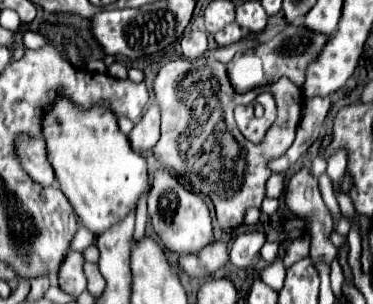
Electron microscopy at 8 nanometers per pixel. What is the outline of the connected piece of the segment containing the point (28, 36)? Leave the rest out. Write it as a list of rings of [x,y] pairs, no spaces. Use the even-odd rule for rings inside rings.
[[[25,31],[25,33],[23,33],[23,45],[25,45],[25,47],[29,47],[29,49],[37,49],[37,47],[45,45],[45,39],[43,39],[39,33]]]

